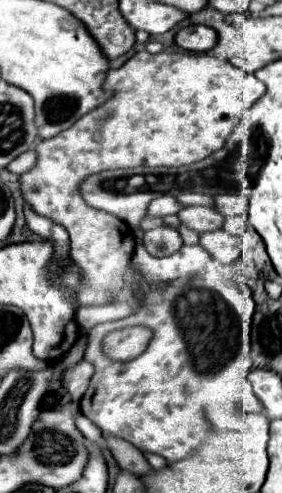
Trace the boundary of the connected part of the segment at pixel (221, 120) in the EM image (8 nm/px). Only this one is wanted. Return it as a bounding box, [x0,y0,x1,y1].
[19,51,265,307]

